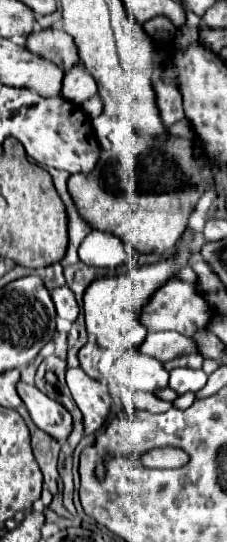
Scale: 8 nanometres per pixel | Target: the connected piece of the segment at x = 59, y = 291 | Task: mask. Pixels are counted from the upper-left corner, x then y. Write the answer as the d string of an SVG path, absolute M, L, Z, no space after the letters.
M59 286L51 292L51 298L55 302L55 308L57 308L57 314L69 322L73 322L79 314L79 306L77 306L77 300L75 296L71 294L69 286Z

